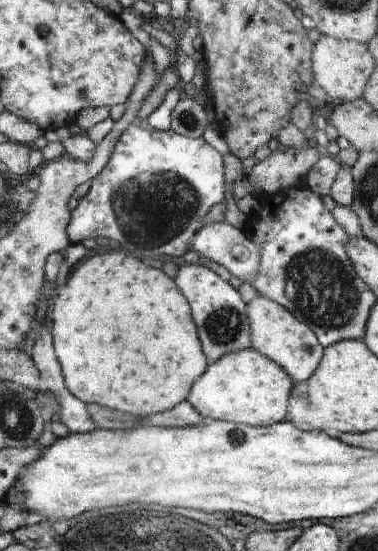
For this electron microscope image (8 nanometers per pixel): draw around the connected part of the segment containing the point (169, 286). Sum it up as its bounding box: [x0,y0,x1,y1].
[50,250,208,416]

